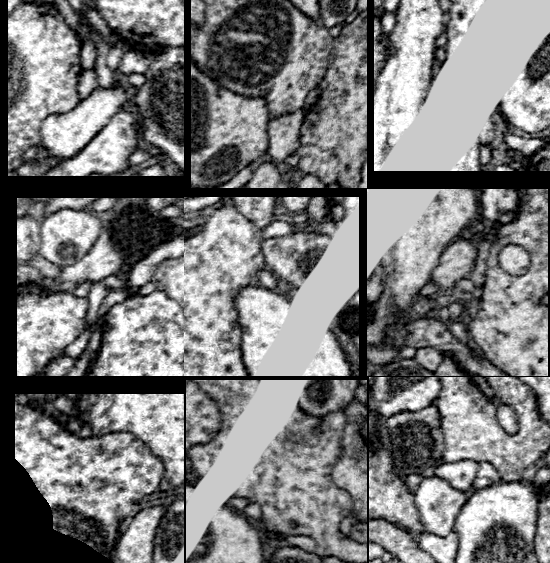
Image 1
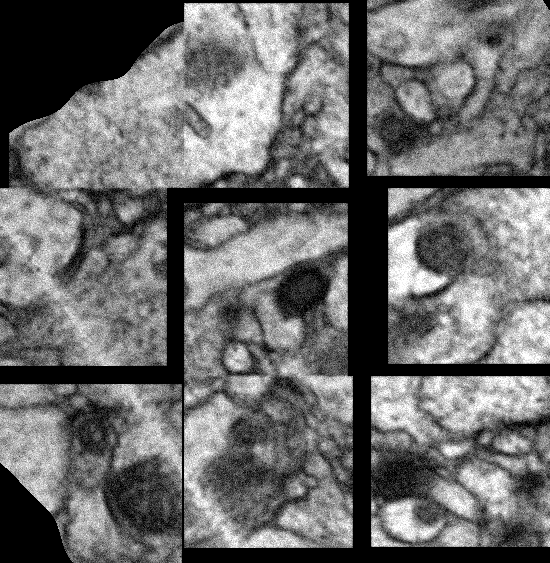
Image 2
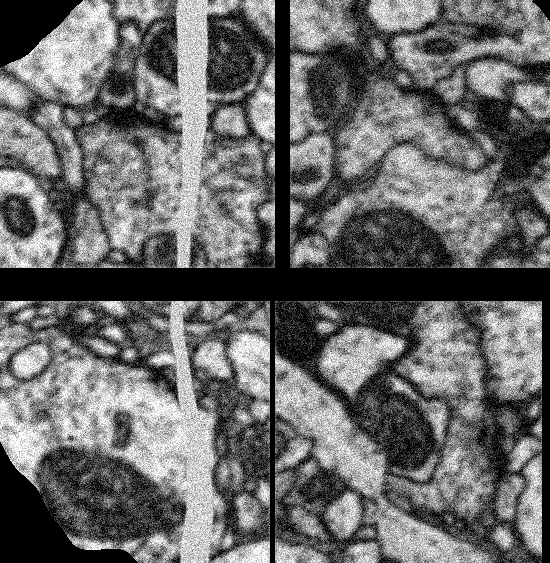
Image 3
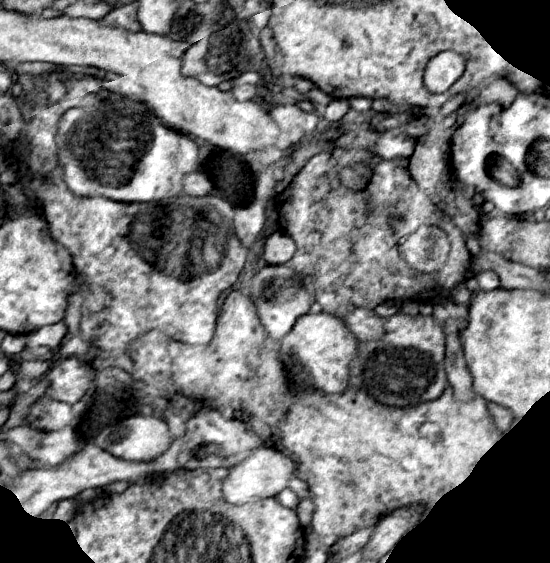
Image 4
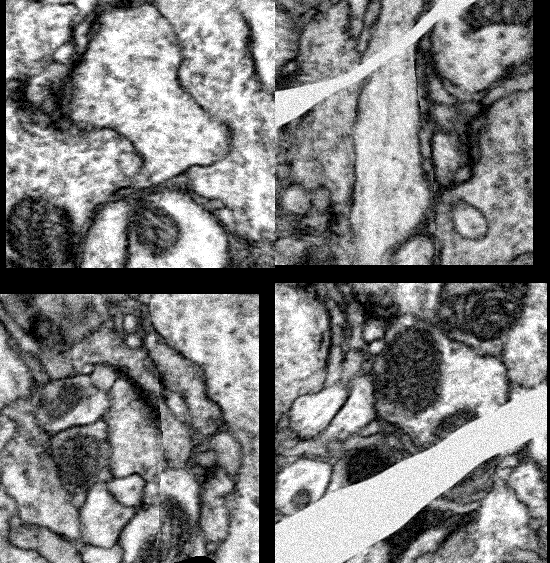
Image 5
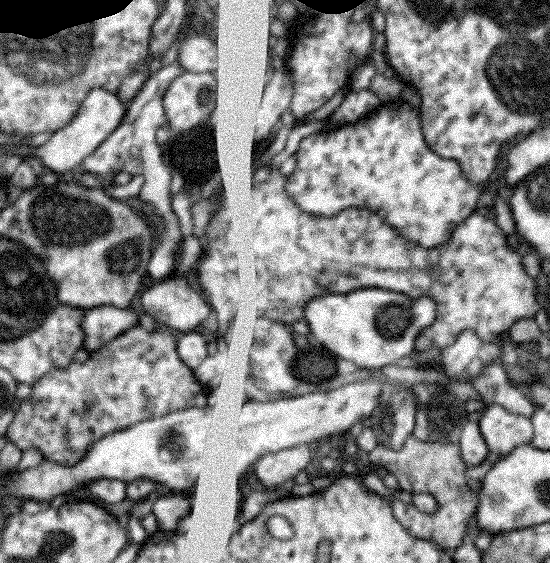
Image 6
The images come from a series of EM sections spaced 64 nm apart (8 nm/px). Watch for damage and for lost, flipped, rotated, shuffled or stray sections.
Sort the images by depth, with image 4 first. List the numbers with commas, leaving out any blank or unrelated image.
4, 3, 2, 6, 1, 5

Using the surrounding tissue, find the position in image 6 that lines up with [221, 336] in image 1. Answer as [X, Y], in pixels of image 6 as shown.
[340, 270]

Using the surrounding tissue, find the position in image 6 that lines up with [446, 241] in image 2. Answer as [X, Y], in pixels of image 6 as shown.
[406, 322]

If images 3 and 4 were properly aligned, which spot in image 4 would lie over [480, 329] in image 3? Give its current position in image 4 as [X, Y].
[74, 271]

